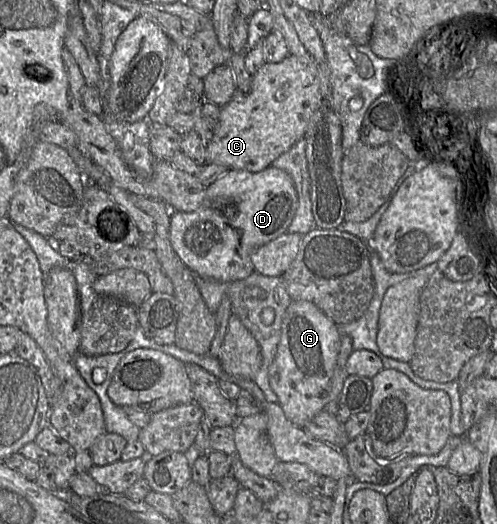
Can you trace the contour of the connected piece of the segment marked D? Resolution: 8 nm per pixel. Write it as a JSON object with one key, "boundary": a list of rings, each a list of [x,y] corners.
{"boundary":[[[270,165],[259,172],[229,169],[206,190],[206,203],[193,212],[172,212],[170,243],[195,276],[230,283],[254,272],[252,253],[287,232],[298,207],[291,176]]]}

